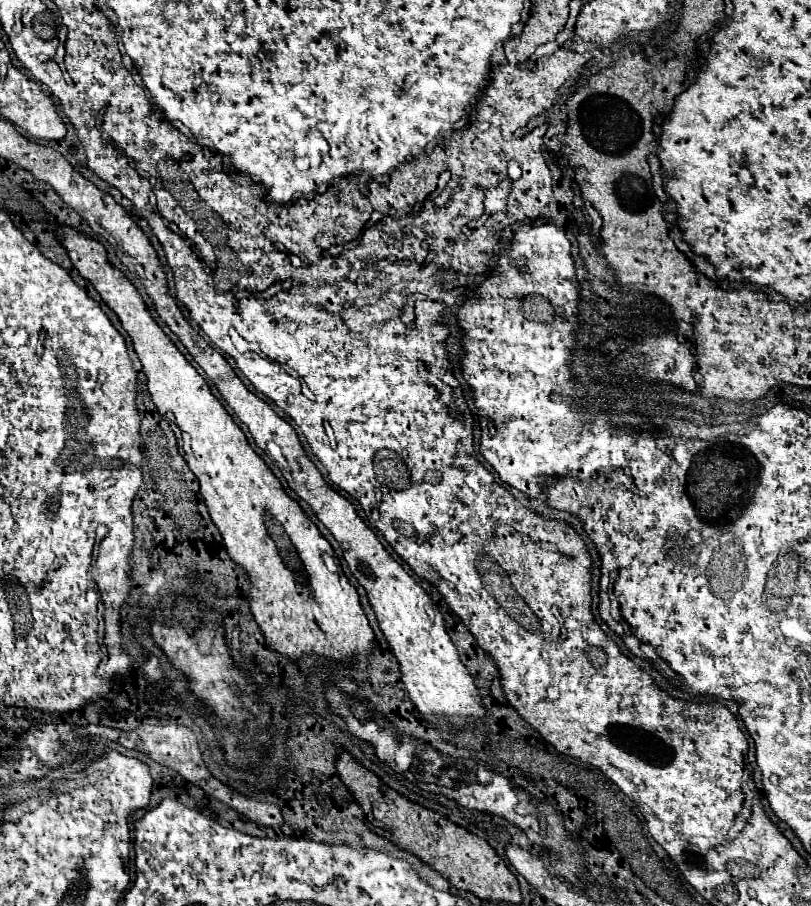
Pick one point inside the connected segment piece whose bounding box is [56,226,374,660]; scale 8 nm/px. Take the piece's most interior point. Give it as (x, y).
(301, 606)

